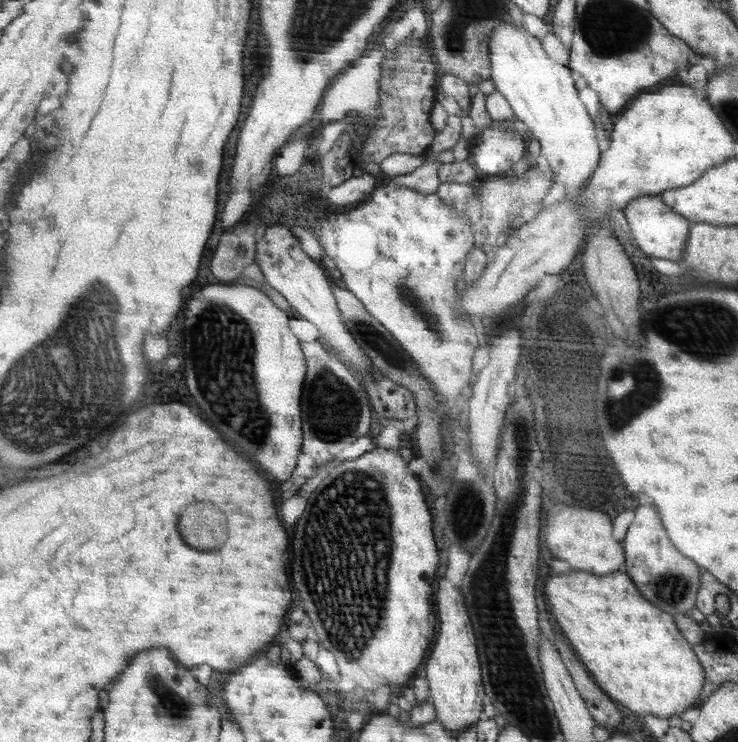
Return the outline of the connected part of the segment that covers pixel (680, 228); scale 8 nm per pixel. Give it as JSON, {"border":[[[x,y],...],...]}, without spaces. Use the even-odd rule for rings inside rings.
{"border":[[[639,196],[623,208],[623,214],[635,248],[639,248],[647,258],[665,258],[673,262],[683,260],[691,222],[667,208],[661,196]]]}

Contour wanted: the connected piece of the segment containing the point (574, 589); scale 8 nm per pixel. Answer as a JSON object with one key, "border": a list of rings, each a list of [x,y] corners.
{"border":[[[569,572],[551,574],[543,586],[545,602],[551,606],[555,624],[571,642],[573,652],[591,672],[595,684],[611,698],[629,708],[631,712],[643,716],[653,714],[657,718],[689,718],[693,716],[695,704],[701,698],[705,672],[693,652],[693,646],[679,634],[671,614],[655,608],[649,600],[643,600],[633,586],[629,574],[613,572],[607,576],[593,576],[589,572]]]}

